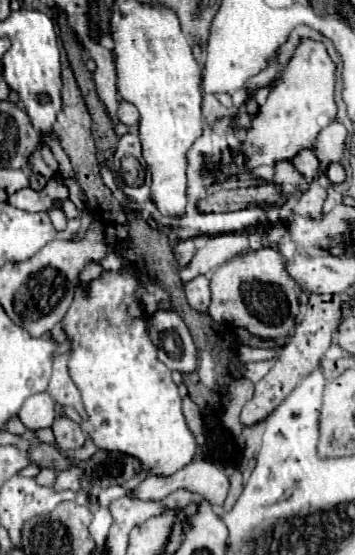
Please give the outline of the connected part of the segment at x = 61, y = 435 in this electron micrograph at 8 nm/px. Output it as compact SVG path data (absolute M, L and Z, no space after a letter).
M56 417L54 425L52 425L52 431L56 435L58 447L62 447L64 451L74 451L74 449L84 447L86 437L84 437L80 425L74 423L72 419L68 419L68 417Z

